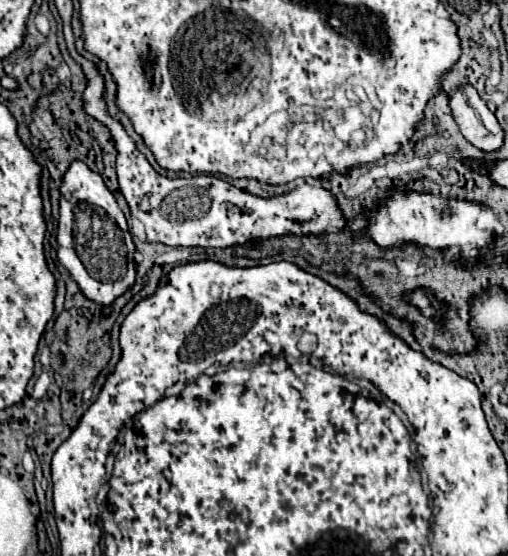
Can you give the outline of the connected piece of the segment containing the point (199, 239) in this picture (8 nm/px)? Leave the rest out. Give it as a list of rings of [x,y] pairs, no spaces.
[[[63,25],[67,49],[71,57],[83,67],[89,83],[83,93],[85,111],[109,127],[115,145],[117,145],[117,177],[119,189],[127,199],[129,207],[135,207],[137,219],[145,225],[145,233],[153,243],[165,243],[171,247],[233,247],[233,245],[255,245],[265,239],[281,235],[297,237],[321,237],[329,229],[335,233],[345,231],[347,219],[337,203],[337,197],[323,187],[313,187],[309,183],[299,183],[293,191],[281,193],[275,197],[257,197],[249,191],[243,191],[215,175],[201,175],[191,179],[169,179],[159,175],[147,161],[147,157],[137,149],[135,141],[127,135],[123,125],[109,115],[105,103],[105,77],[99,73],[93,61],[85,59],[75,49],[75,37],[71,25]]]

